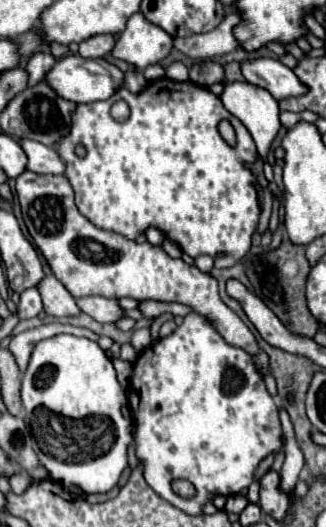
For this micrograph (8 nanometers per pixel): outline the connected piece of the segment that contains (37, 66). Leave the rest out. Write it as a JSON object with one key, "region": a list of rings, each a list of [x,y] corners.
{"region":[[[38,51],[36,55],[30,57],[26,71],[30,75],[30,85],[36,85],[38,81],[44,81],[46,71],[50,71],[50,67],[56,63],[56,57],[48,51]]]}

